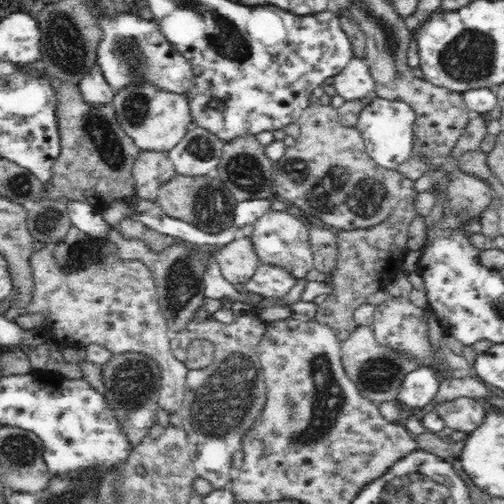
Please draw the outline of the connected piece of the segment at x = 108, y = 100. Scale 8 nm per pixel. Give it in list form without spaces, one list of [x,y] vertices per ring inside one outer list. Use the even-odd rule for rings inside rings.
[[[97,62],[93,69],[80,79],[78,87],[80,87],[80,93],[83,94],[85,102],[91,104],[91,106],[112,105],[117,93],[117,90],[106,81],[106,77],[102,74],[102,69]]]

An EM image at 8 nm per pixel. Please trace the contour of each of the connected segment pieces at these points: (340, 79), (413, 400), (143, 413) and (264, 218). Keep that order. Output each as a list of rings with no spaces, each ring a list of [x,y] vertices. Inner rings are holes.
[[[354,57],[331,82],[346,102],[360,102],[366,96],[370,96],[373,100],[377,98],[376,81],[370,73],[370,67],[363,59]]]
[[[426,365],[406,374],[407,378],[396,396],[398,406],[416,407],[423,411],[430,408],[432,399],[441,386],[441,380],[436,376],[438,376],[436,369]]]
[[[128,352],[114,354],[108,362],[102,366],[101,375],[106,391],[103,392],[108,406],[112,409],[120,429],[131,444],[132,448],[138,446],[144,437],[148,436],[148,430],[157,421],[159,393],[161,388],[161,370],[159,366],[145,354]]]
[[[268,211],[254,222],[252,238],[258,258],[261,263],[279,265],[284,267],[294,277],[305,278],[313,268],[313,256],[309,242],[309,226],[304,218],[296,213],[286,211]]]

